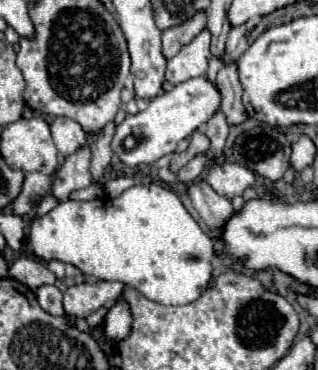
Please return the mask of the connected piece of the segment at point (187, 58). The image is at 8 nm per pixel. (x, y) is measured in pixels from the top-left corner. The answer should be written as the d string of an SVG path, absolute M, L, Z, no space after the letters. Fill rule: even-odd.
M203 28L189 44L185 44L169 62L167 62L167 80L171 84L181 84L195 76L205 76L209 64L209 40L211 34Z

